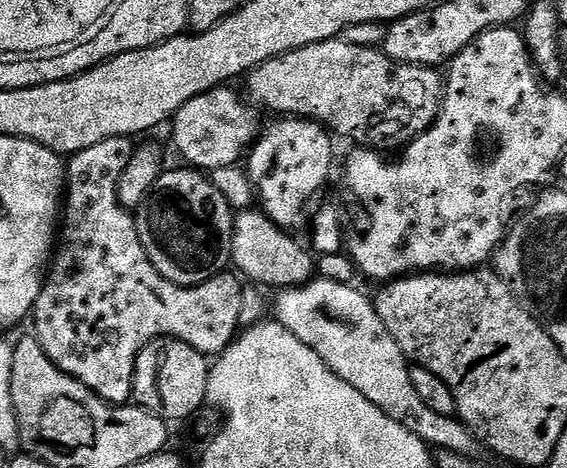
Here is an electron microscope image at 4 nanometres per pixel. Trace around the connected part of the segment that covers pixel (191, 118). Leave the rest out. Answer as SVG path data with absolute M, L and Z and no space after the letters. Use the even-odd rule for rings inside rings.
M225 85L202 93L186 101L186 105L172 116L172 143L189 168L211 173L223 167L235 167L252 150L262 130L262 122L256 116L257 108L241 92L240 96L232 89Z

